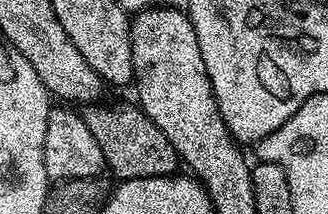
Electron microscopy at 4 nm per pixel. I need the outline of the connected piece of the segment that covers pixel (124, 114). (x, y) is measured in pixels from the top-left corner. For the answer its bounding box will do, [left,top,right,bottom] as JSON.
[81,104,181,180]

